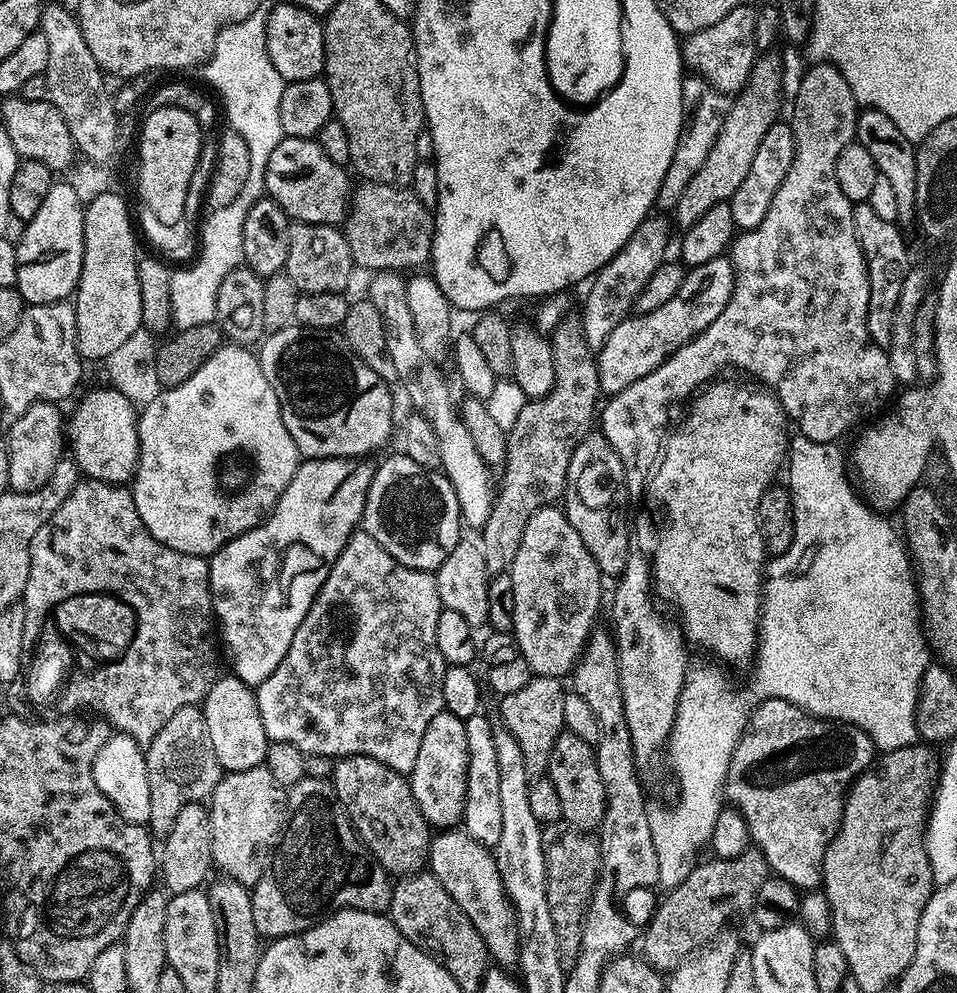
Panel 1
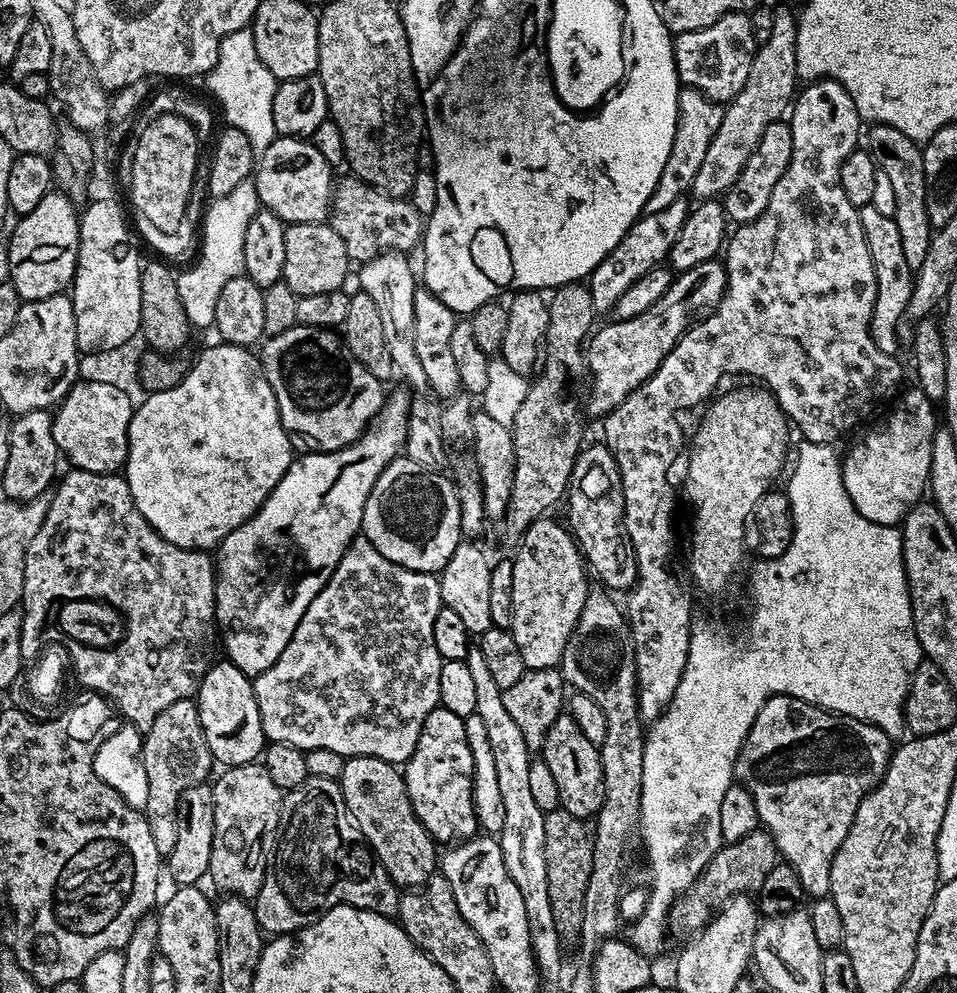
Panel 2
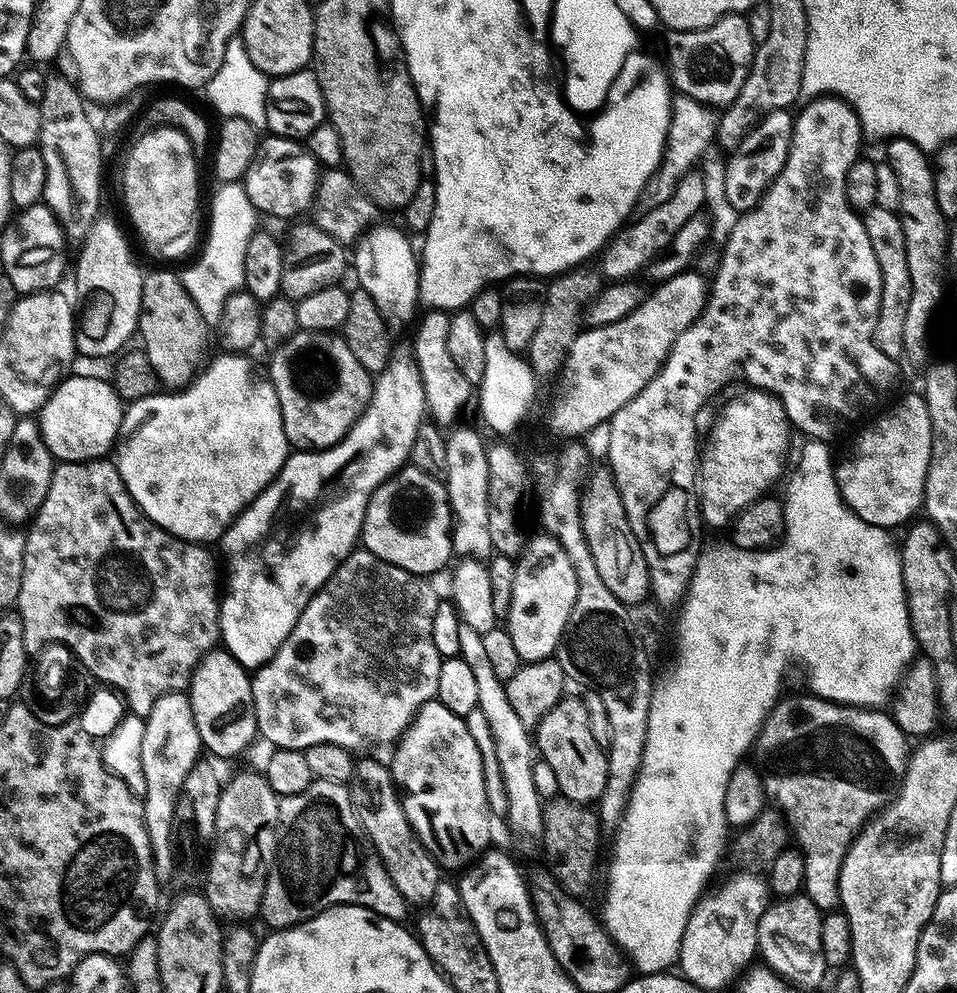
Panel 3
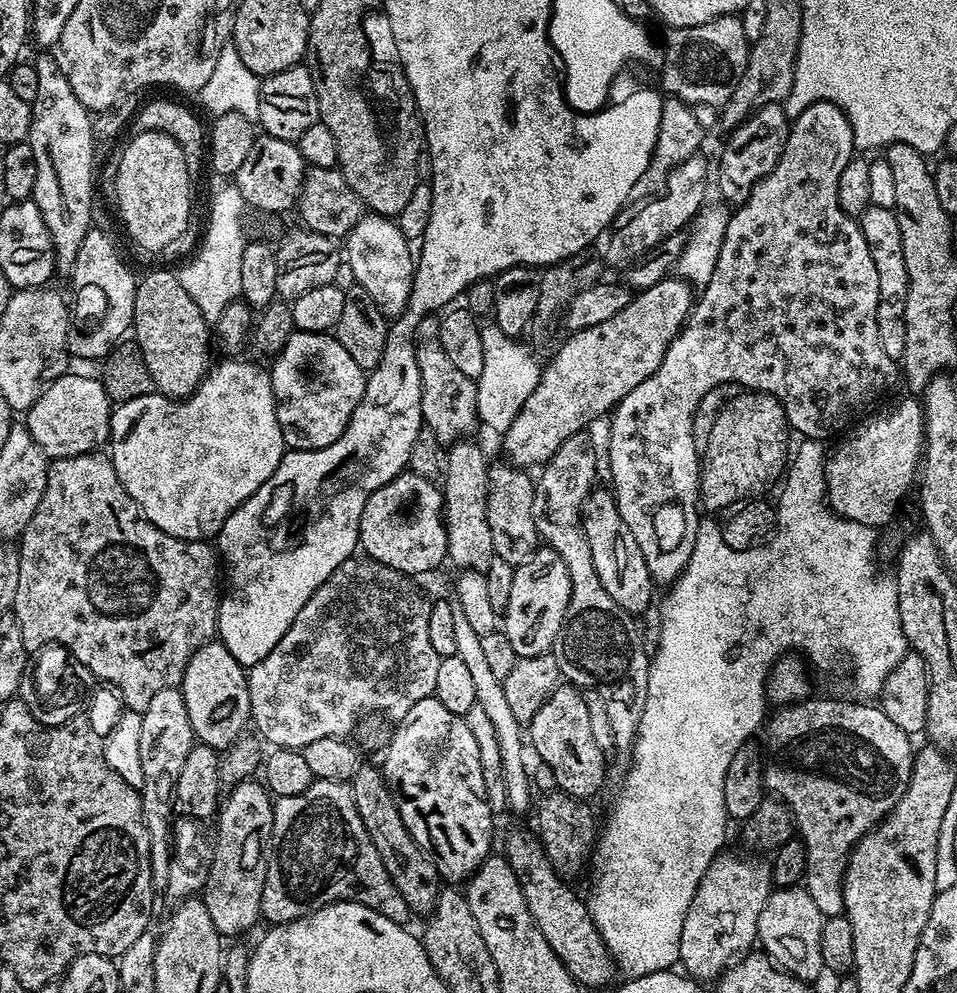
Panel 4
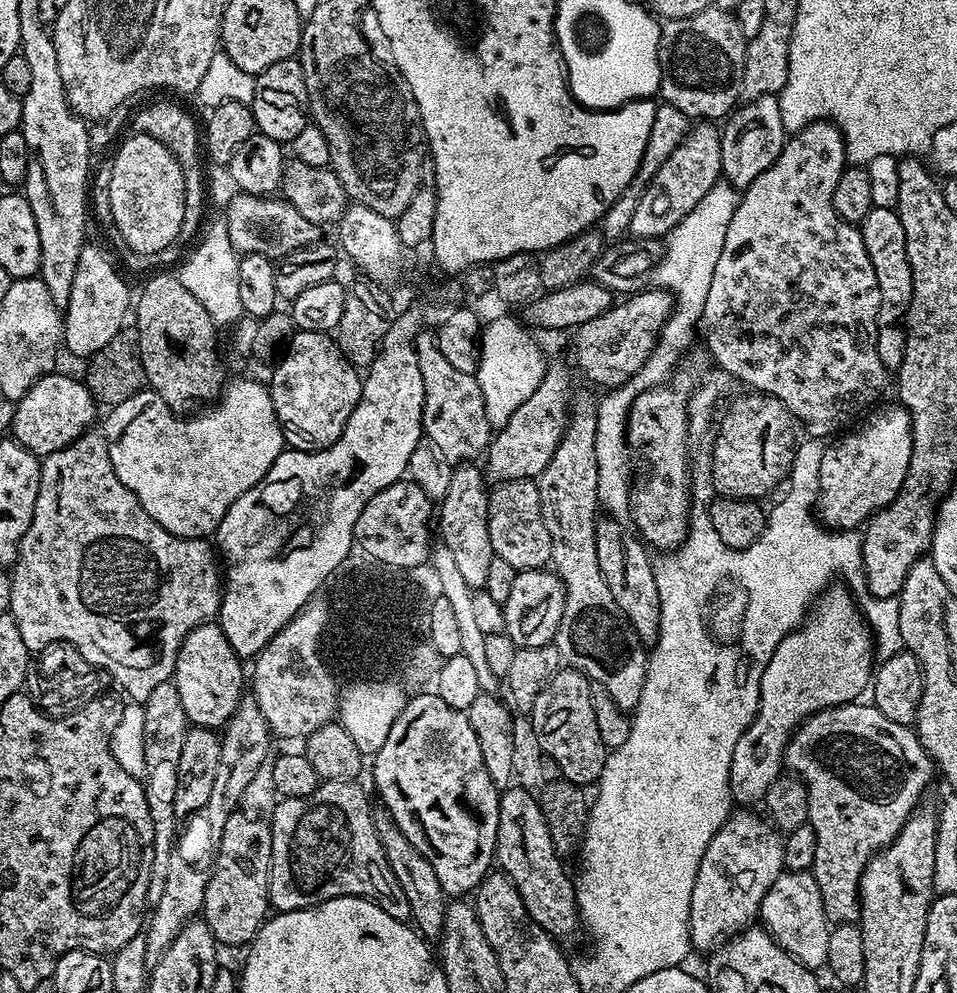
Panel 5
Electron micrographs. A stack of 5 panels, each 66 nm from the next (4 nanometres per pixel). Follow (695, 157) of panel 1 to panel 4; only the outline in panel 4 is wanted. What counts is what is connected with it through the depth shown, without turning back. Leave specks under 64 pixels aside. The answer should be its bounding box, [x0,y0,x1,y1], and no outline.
[614,96,704,228]

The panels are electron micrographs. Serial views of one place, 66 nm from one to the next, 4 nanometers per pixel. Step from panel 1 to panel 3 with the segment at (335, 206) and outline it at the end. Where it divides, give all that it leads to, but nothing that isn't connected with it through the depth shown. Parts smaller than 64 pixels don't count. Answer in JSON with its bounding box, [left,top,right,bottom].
[243,135,322,221]

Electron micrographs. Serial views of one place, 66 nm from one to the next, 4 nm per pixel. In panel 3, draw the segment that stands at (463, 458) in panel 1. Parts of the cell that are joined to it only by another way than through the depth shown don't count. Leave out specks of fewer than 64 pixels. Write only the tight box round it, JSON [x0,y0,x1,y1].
[350,227,420,334]

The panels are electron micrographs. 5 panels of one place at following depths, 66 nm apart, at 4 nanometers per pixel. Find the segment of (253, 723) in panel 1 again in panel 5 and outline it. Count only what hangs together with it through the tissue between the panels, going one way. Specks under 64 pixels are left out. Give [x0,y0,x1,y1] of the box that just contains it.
[174,622,246,729]

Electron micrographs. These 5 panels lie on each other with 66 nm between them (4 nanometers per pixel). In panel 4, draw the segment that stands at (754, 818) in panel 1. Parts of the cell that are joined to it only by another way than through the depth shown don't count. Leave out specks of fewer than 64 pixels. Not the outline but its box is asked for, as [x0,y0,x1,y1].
[762,698,914,917]

